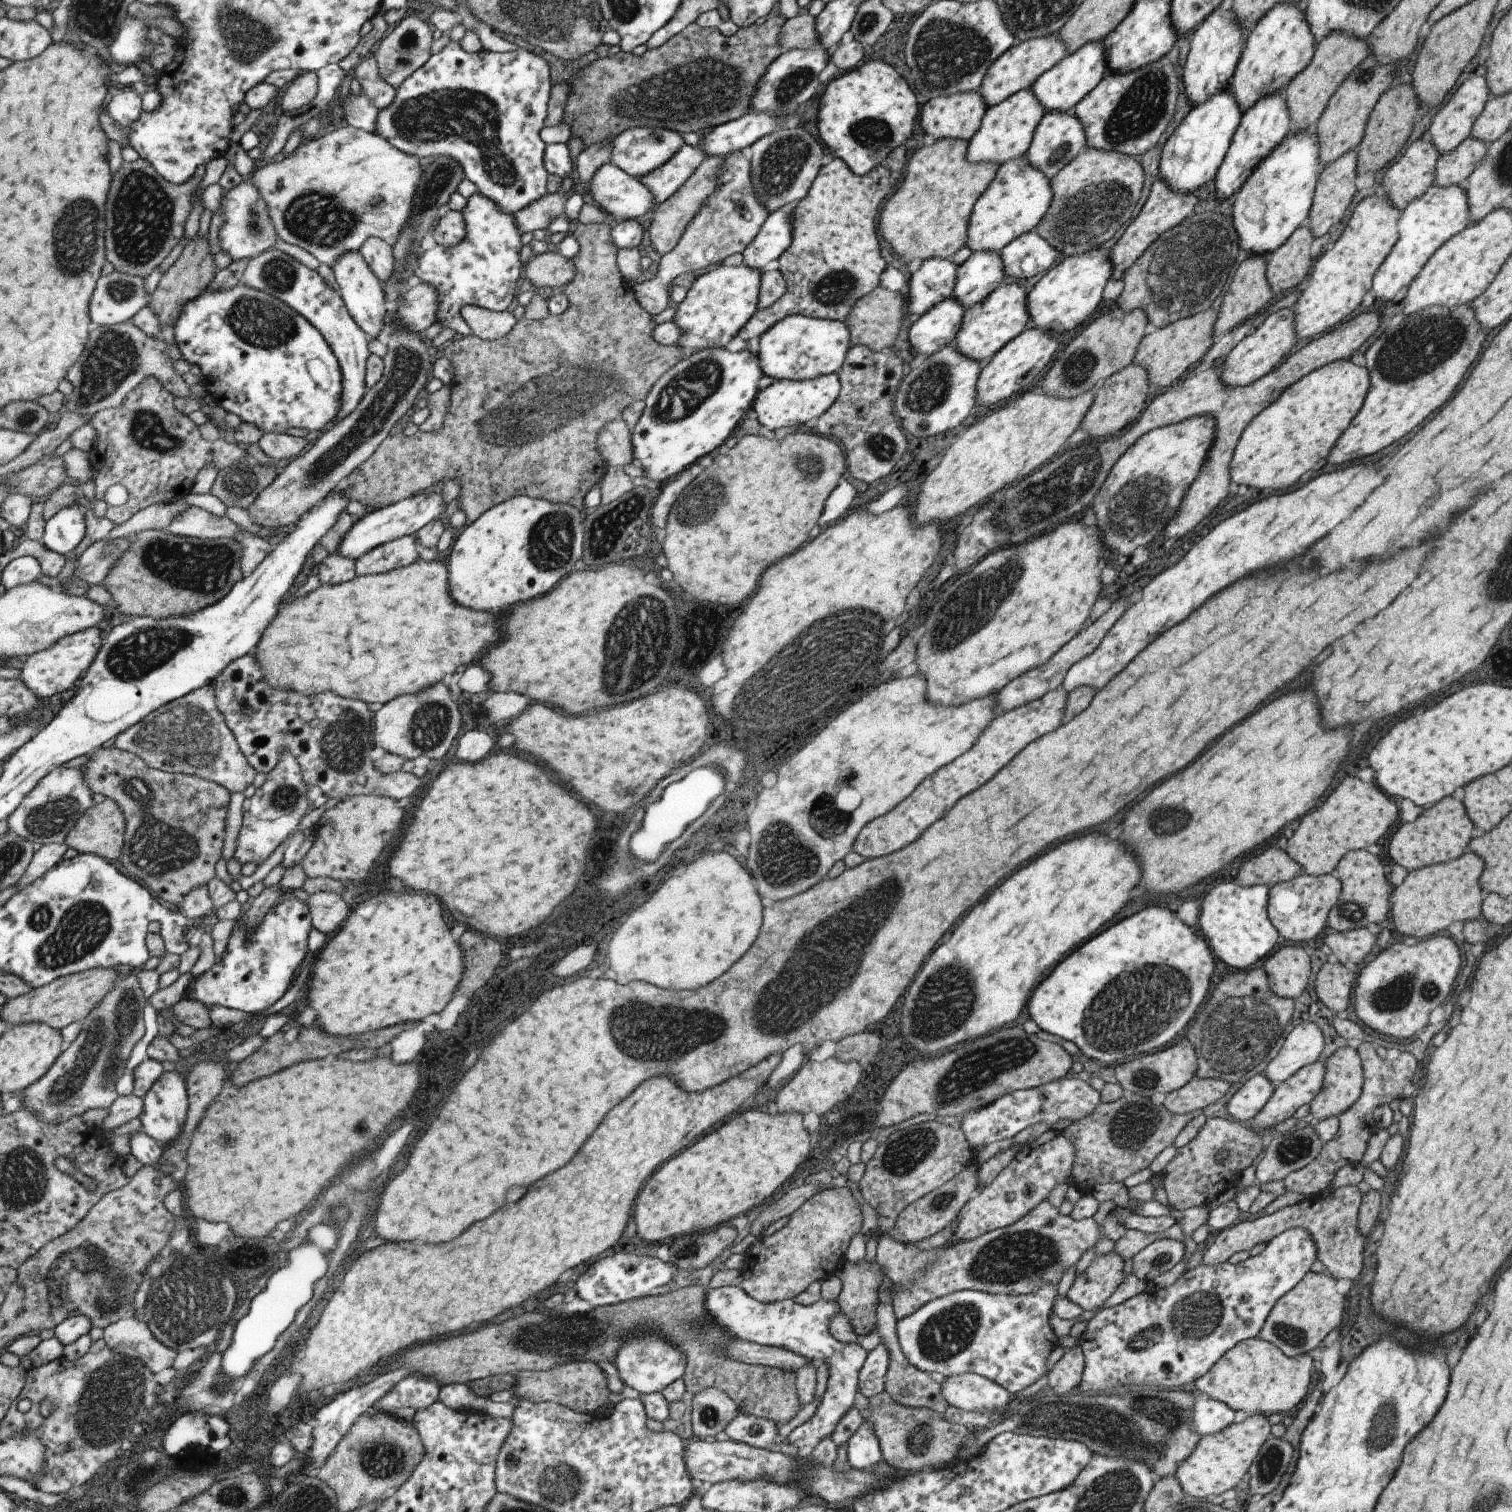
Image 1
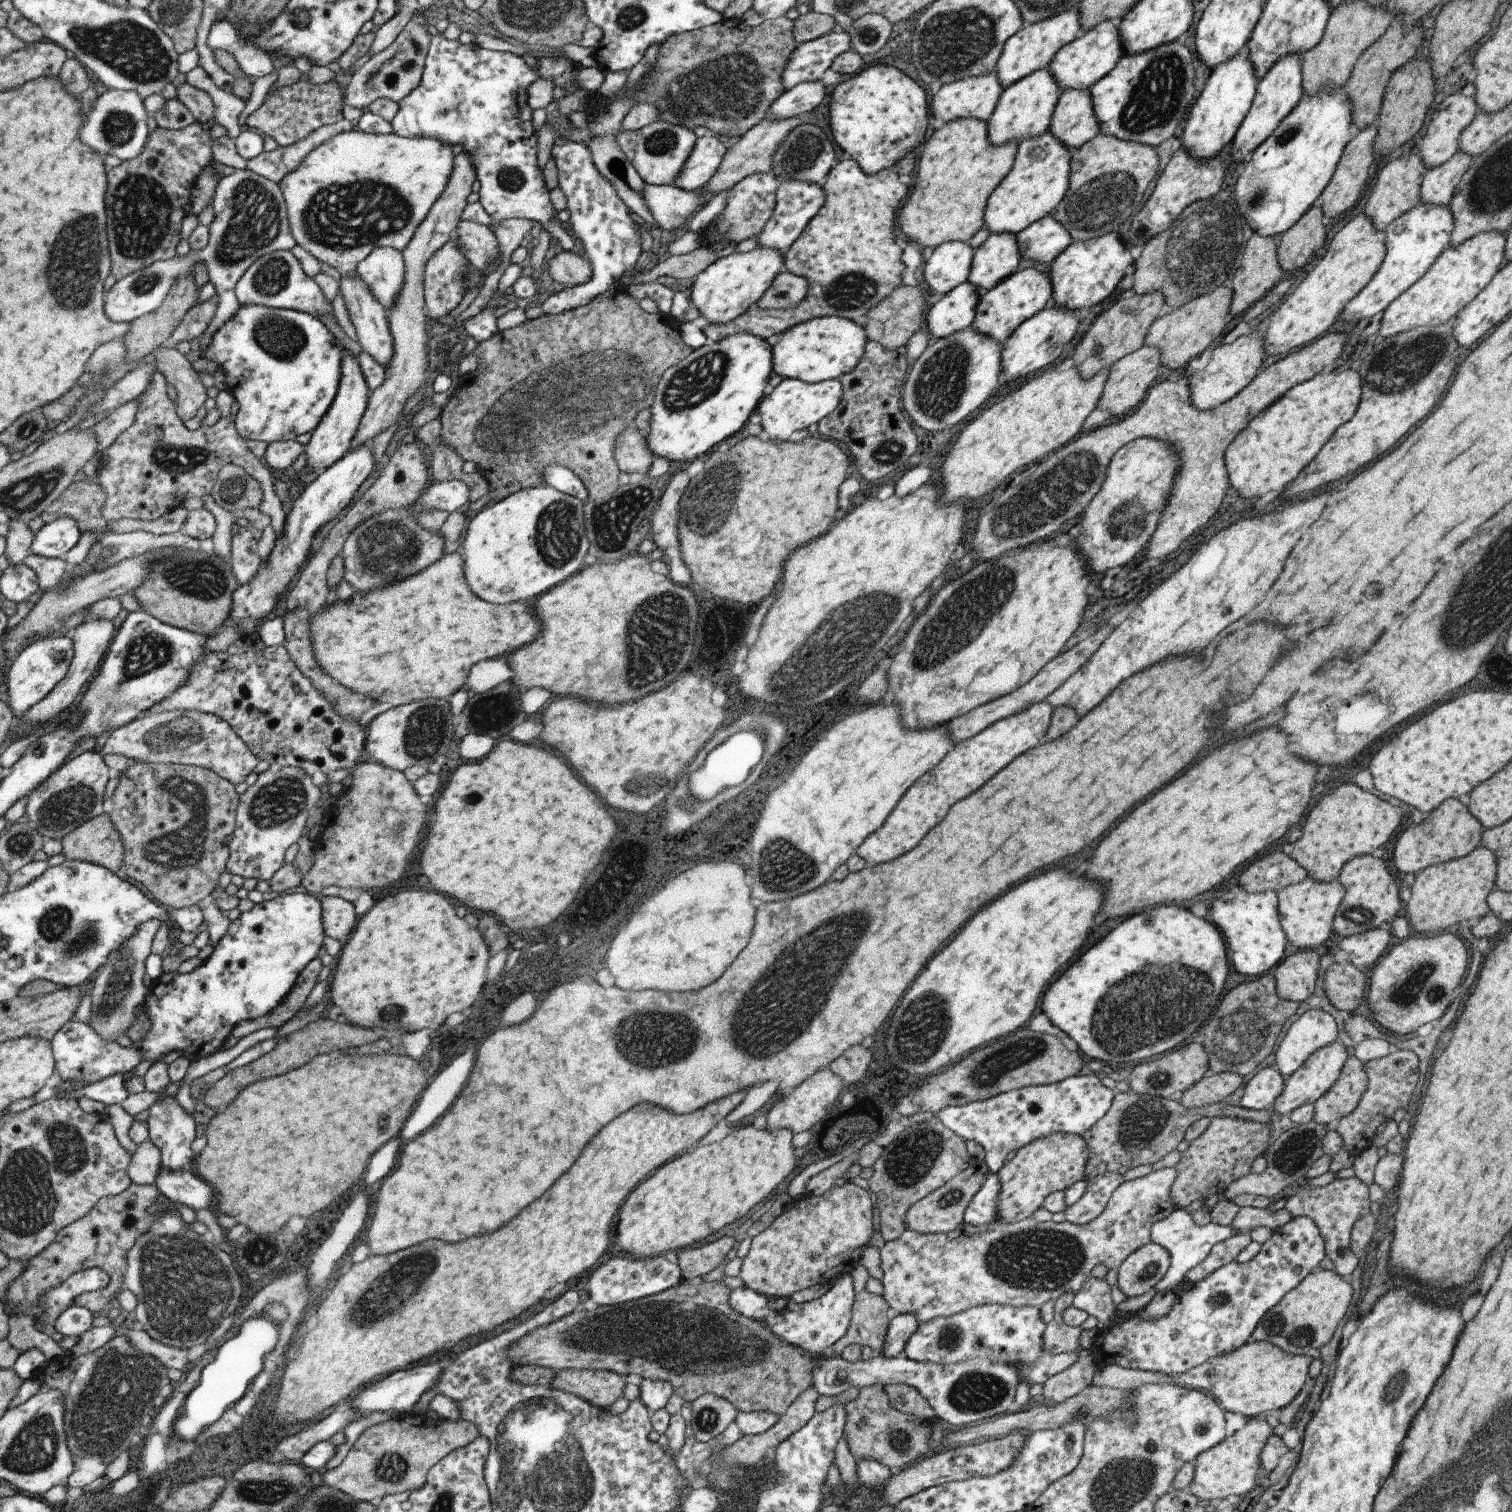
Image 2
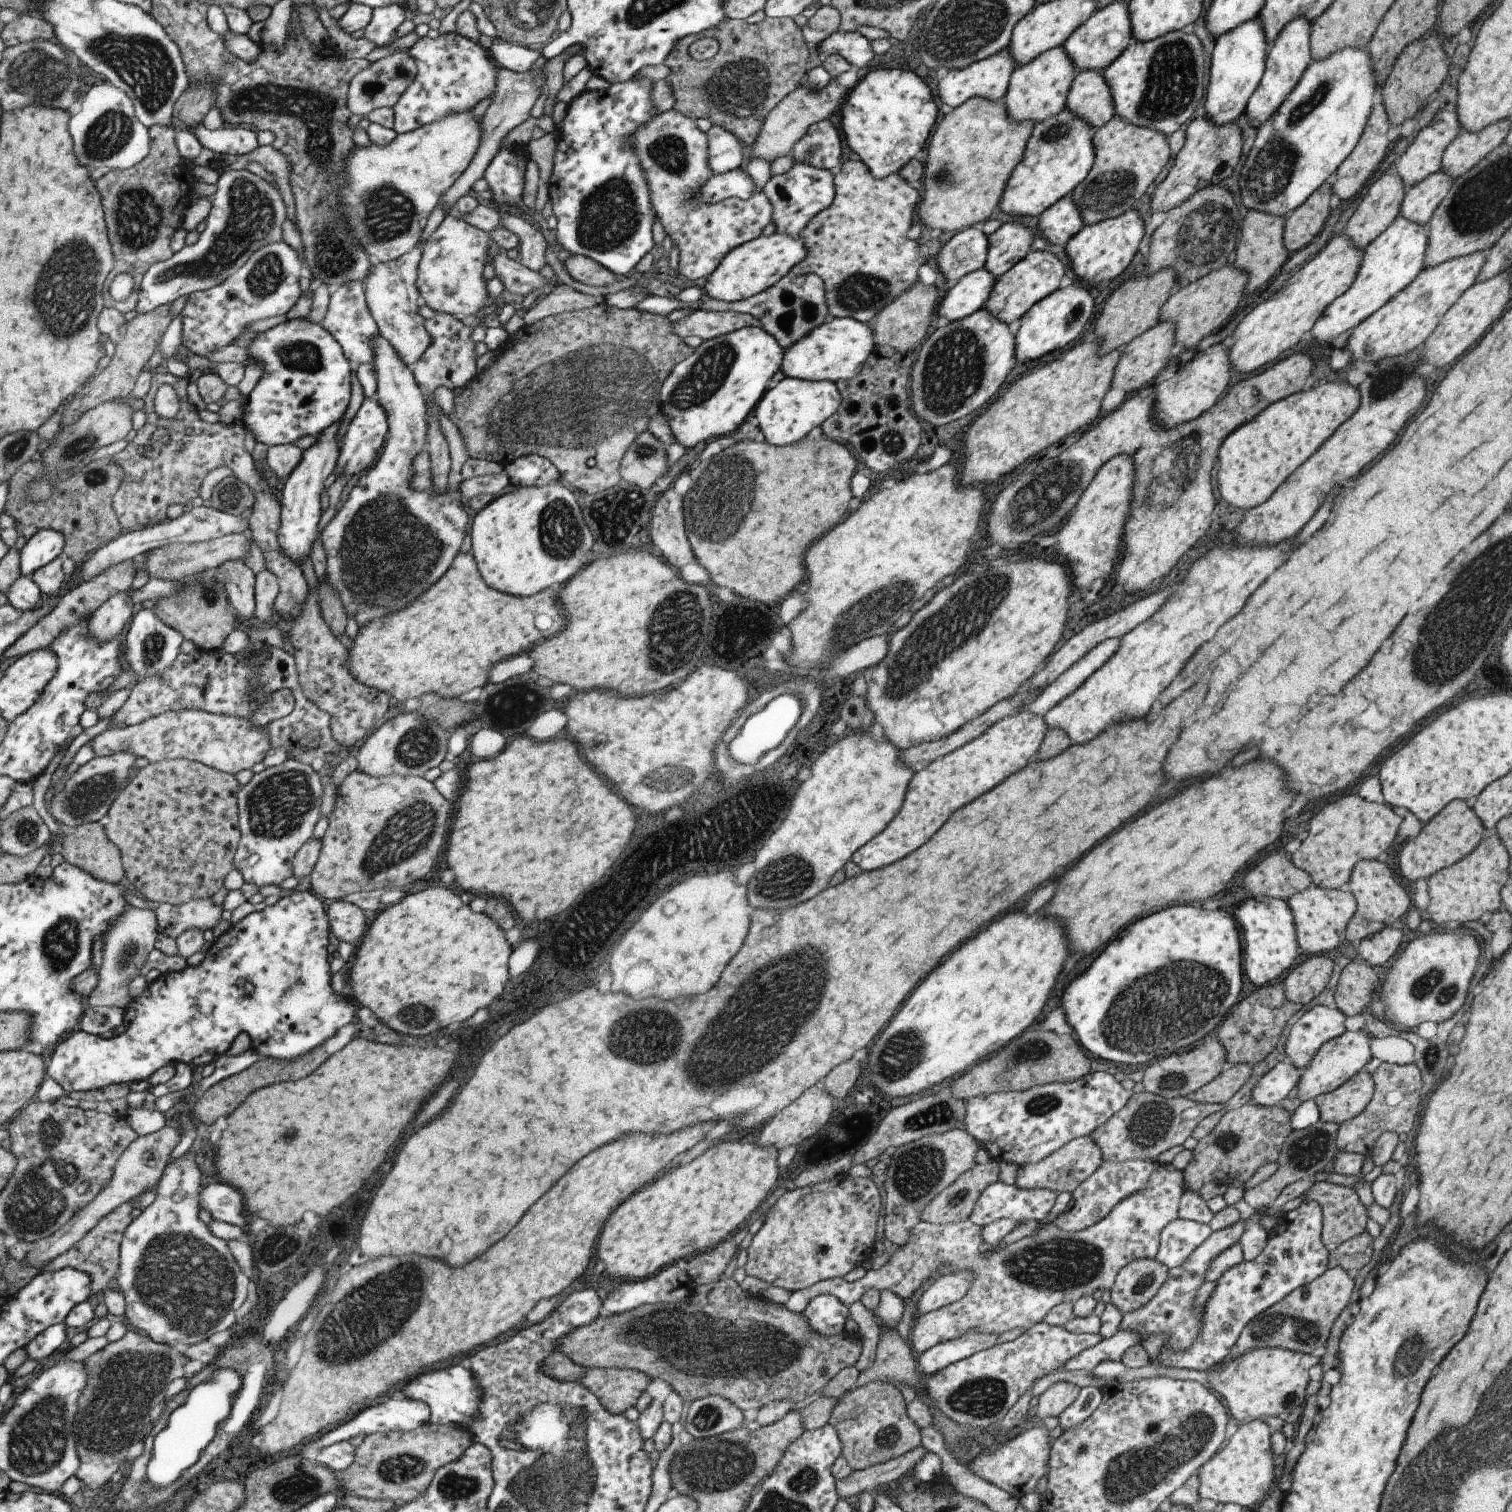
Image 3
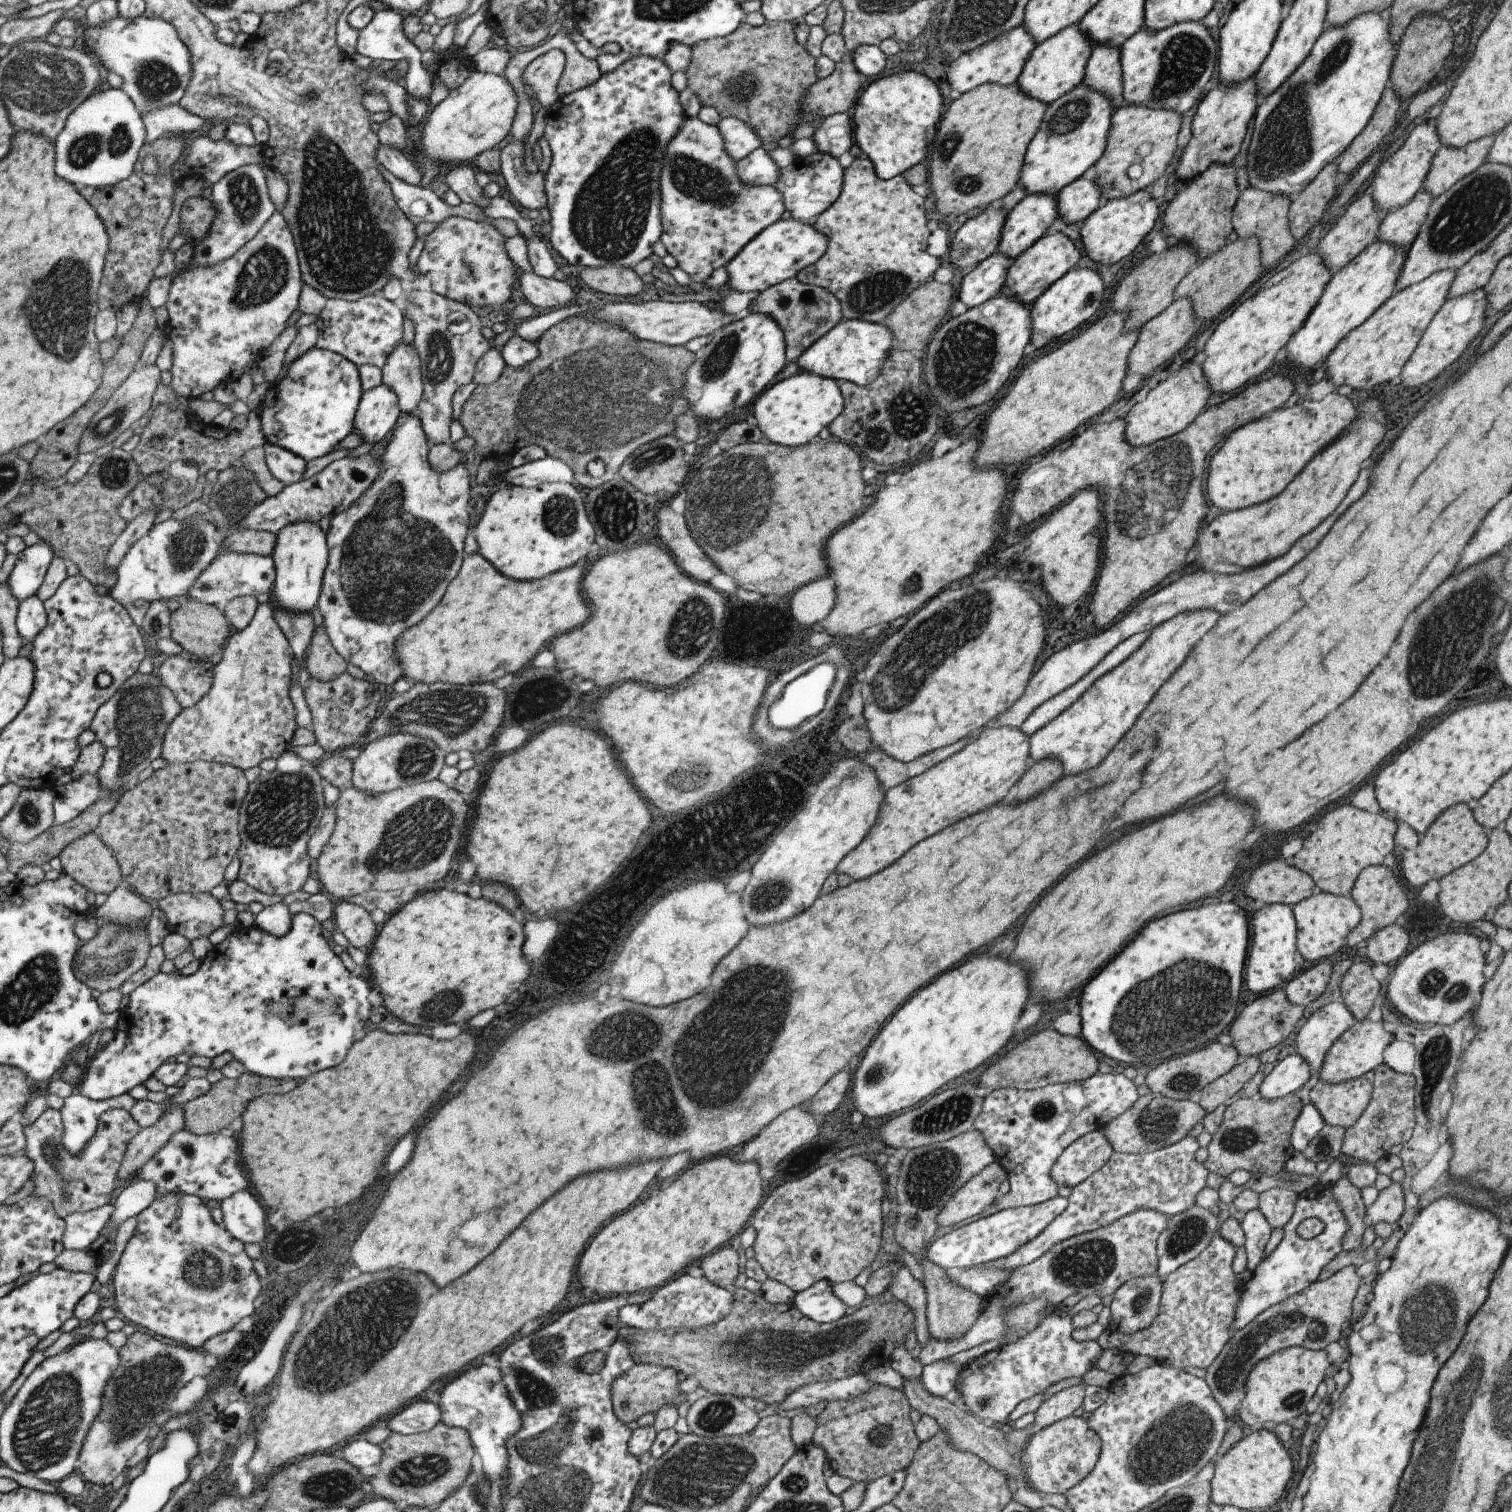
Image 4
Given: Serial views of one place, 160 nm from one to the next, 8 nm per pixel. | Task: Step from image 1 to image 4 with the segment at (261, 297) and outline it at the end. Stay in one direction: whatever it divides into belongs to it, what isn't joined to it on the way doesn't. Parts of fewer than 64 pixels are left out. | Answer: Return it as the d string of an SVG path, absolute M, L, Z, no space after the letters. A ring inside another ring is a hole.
M318 347L311 348L297 358L281 380L271 383L265 398L260 404L261 423L267 442L285 448L295 455L303 456L307 461L321 458L331 453L337 442L355 428L355 408L359 396L363 396L363 386L359 386L360 376L357 368L343 356Z

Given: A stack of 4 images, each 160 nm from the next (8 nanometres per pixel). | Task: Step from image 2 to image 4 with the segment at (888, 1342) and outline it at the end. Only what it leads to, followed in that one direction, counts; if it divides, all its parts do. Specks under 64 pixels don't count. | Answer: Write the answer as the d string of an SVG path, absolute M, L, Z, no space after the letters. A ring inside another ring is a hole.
M1185 1136L1171 1146L1144 1154L1121 1154L1113 1151L1109 1160L1097 1172L1071 1188L1066 1198L1067 1207L1053 1222L1047 1224L1047 1228L1043 1228L1036 1238L1025 1242L1015 1252L989 1264L1001 1270L1031 1264L1041 1254L1051 1250L1053 1244L1061 1244L1061 1240L1109 1226L1135 1210L1155 1210L1169 1217L1187 1210L1195 1204L1197 1192L1206 1186L1207 1168L1203 1162L1193 1160L1193 1152L1198 1147L1196 1137Z

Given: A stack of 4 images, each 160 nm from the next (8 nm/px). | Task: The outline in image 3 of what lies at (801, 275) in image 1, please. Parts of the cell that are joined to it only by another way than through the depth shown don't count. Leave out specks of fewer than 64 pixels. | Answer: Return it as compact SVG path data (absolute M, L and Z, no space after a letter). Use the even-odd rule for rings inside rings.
M845 160L834 171L833 202L815 214L809 223L799 232L798 237L805 246L805 258L791 268L793 276L815 274L823 282L825 302L830 318L848 317L861 323L869 324L877 312L909 290L917 282L917 269L926 262L926 257L919 255L922 240L909 239L906 232L916 221L916 202L918 192L896 173L885 178L875 179L862 161ZM695 310L679 322L670 322L669 328L681 340L695 336L701 341L734 332L747 326L760 326L759 320L749 314L733 311L712 312L709 310Z

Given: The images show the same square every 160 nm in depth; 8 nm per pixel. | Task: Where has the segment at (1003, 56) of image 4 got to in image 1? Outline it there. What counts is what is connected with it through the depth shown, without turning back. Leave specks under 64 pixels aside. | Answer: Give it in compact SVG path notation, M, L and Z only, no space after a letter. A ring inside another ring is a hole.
M978 91L938 96L921 106L918 123L923 134L934 140L968 141L977 129L987 108Z

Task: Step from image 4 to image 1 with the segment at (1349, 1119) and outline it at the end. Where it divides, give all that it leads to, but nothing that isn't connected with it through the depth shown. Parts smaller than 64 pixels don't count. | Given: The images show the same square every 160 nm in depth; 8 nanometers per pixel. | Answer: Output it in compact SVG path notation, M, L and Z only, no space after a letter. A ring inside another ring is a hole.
M1339 1047L1322 1064L1324 1068L1320 1091L1309 1101L1315 1120L1337 1117L1348 1109L1362 1089L1362 1066L1356 1049Z

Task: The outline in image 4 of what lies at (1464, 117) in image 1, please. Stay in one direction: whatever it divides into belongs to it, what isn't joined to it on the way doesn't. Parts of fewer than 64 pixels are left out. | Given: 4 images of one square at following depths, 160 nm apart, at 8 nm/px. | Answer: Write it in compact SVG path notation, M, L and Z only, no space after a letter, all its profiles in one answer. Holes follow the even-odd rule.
M1427 119L1423 124L1415 126L1409 136L1383 163L1380 164L1373 181L1366 190L1372 196L1374 205L1380 214L1385 214L1395 207L1407 204L1417 190L1423 188L1425 175L1430 167L1435 151L1441 146L1440 138L1435 134L1433 119Z

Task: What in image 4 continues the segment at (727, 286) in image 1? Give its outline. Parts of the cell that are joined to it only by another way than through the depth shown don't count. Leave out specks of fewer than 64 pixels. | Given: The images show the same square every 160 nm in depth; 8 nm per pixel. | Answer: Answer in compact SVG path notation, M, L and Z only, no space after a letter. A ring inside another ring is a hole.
M779 220L761 230L744 248L727 262L727 286L734 292L763 292L767 288L795 277L801 269L813 264L826 250L827 240L809 224Z

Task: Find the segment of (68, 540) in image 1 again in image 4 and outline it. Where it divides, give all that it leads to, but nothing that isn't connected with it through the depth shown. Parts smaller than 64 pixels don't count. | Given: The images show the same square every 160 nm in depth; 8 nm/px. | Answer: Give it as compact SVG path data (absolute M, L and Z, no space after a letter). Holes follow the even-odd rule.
M37 542L37 545L28 546L25 552L21 552L10 578L9 588L13 596L23 602L31 596L35 596L45 582L45 576L56 555L53 548L47 542Z

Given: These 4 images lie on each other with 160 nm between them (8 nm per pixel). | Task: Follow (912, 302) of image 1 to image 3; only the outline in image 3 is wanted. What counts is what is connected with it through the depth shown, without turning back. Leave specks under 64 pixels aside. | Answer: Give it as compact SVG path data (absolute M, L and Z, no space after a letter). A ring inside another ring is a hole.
M978 226L953 234L943 246L934 246L937 270L945 280L959 280L985 264L987 236Z

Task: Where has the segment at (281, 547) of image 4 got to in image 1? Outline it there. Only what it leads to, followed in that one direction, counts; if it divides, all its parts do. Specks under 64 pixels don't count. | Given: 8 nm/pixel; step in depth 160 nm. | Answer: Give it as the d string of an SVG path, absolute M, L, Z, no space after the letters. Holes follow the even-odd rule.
M273 248L255 257L248 263L241 281L251 288L268 292L281 299L315 325L328 344L333 344L333 352L337 352L336 360L341 360L341 368L345 368L345 400L341 400L337 414L329 424L325 424L325 428L321 428L320 433L329 430L332 426L337 426L337 422L341 422L356 410L357 404L367 393L364 378L365 364L370 354L367 350L369 337L349 316L344 302L341 302L341 298L337 298L337 292L323 282L321 274L303 266L301 262L297 262L285 252Z

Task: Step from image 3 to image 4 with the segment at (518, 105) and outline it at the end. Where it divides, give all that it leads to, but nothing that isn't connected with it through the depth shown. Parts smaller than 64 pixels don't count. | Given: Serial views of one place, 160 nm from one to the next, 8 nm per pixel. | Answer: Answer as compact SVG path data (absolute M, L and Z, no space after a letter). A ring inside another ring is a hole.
M550 50L537 56L535 60L531 60L523 70L521 81L529 93L530 99L538 107L546 109L559 100L556 89L564 70L565 60L562 52Z

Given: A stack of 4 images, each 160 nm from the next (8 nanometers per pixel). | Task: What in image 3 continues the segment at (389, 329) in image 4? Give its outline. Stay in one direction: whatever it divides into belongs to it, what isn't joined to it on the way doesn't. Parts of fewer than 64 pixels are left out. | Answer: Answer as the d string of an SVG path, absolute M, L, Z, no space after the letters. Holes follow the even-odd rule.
M349 280L329 296L329 304L327 304L327 312L321 322L321 328L329 332L333 340L340 344L340 348L353 365L372 364L375 352L373 352L371 338L380 333L377 331L376 322L373 321L371 310L368 309L367 295L361 290L361 282Z

